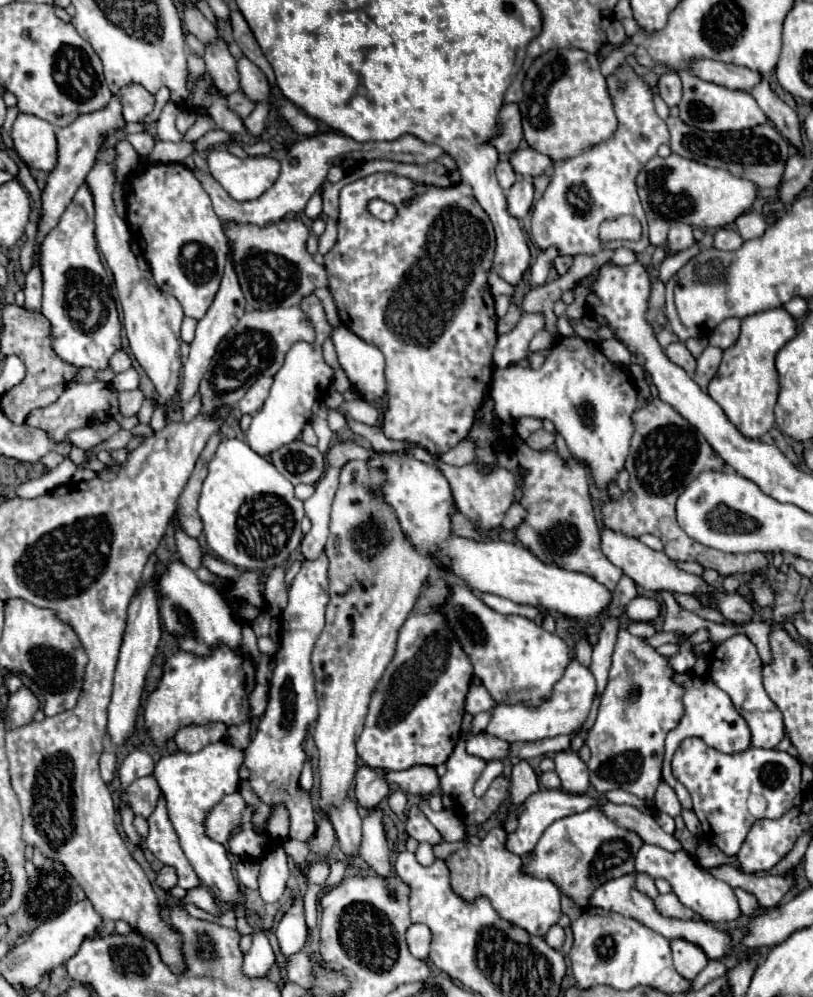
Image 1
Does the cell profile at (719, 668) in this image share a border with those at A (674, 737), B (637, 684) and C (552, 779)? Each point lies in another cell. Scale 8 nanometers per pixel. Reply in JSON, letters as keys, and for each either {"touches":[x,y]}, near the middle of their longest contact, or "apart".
{"A":{"touches":[733,706]},"B":"apart","C":"apart"}

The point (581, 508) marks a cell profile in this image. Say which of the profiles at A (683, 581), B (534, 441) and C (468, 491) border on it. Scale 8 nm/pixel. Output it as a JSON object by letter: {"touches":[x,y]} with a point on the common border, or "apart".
{"A":{"touches":[606,556]},"B":{"touches":[534,448]},"C":{"touches":[525,470]}}

